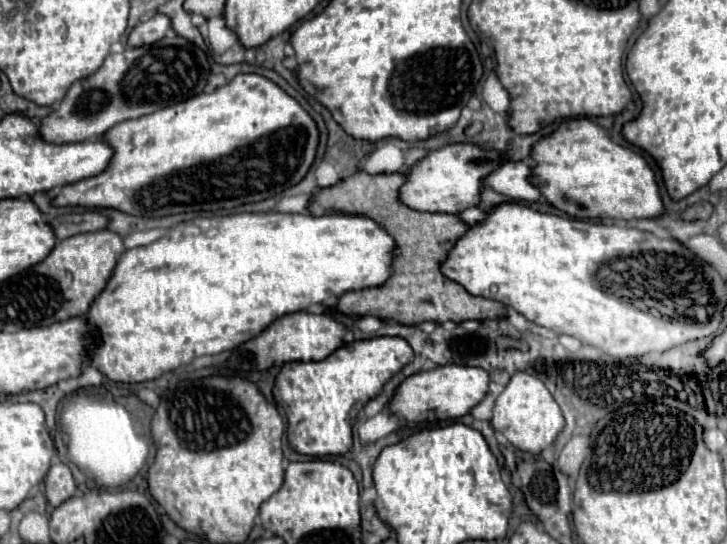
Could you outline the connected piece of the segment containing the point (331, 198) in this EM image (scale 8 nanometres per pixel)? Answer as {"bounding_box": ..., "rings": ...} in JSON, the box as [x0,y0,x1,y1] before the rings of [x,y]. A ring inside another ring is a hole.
{"bounding_box":[308,170,506,326],"rings":[[[358,170],[356,174],[346,176],[338,184],[322,188],[312,196],[312,202],[308,204],[312,216],[324,216],[332,212],[368,216],[378,222],[378,226],[384,228],[396,242],[390,278],[382,286],[342,294],[338,298],[336,310],[346,316],[368,314],[406,326],[416,326],[426,320],[432,320],[436,324],[452,320],[458,324],[464,320],[486,320],[506,316],[506,308],[500,302],[482,296],[472,296],[462,286],[440,274],[440,264],[444,262],[454,242],[466,232],[466,224],[456,214],[432,214],[410,210],[398,200],[398,188],[402,184],[404,174],[370,176]]]}

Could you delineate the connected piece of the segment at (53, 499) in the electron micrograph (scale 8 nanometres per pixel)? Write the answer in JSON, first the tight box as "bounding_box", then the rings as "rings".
{"bounding_box":[46,462,76,508],"rings":[[[58,462],[50,468],[46,476],[46,498],[56,508],[68,498],[76,494],[76,482],[72,478],[72,472],[64,462]]]}

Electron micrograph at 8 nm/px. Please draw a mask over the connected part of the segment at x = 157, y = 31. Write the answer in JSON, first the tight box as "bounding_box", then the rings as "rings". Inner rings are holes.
{"bounding_box":[128,14,170,48],"rings":[[[154,14],[148,22],[140,22],[130,34],[128,34],[128,46],[130,48],[140,48],[140,46],[150,46],[158,40],[164,38],[166,30],[170,28],[170,18],[164,14]]]}

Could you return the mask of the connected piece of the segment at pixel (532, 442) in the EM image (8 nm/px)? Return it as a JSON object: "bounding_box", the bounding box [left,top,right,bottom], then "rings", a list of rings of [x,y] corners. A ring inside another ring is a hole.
{"bounding_box":[490,372,564,454],"rings":[[[516,372],[506,384],[504,392],[496,398],[494,416],[490,420],[492,428],[506,436],[506,440],[518,450],[540,454],[546,446],[550,446],[560,430],[564,428],[564,418],[560,406],[554,402],[548,388],[534,376],[526,372]]]}

